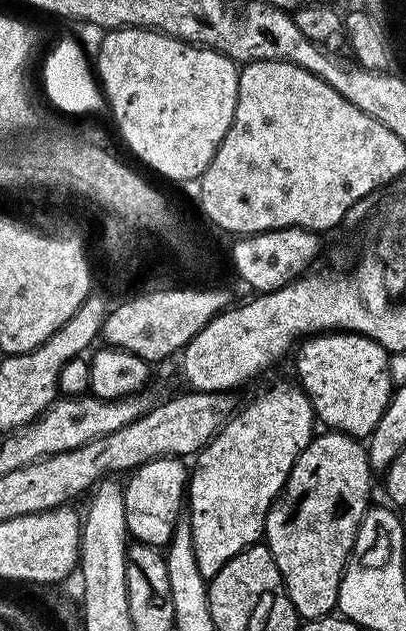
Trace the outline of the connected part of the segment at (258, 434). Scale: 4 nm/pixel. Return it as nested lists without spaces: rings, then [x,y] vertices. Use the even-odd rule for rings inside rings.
[[[272,385],[261,397],[253,399],[249,405],[244,405],[240,413],[236,413],[228,422],[221,424],[216,430],[216,436],[195,454],[196,469],[191,470],[190,480],[186,490],[186,509],[192,523],[192,538],[194,539],[194,559],[198,559],[198,571],[206,579],[218,575],[234,555],[243,549],[248,549],[263,538],[264,524],[268,510],[284,491],[290,471],[302,455],[302,451],[312,442],[314,430],[312,421],[312,402],[308,400],[303,388],[292,385]]]

